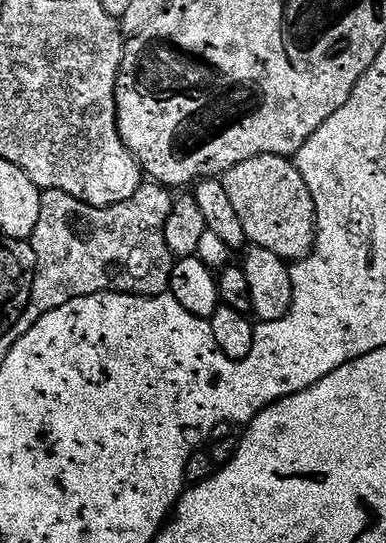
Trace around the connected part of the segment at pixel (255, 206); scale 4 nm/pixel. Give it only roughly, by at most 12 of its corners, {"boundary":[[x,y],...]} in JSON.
{"boundary":[[261,154],[222,175],[247,242],[286,262],[316,242],[297,165]]}

